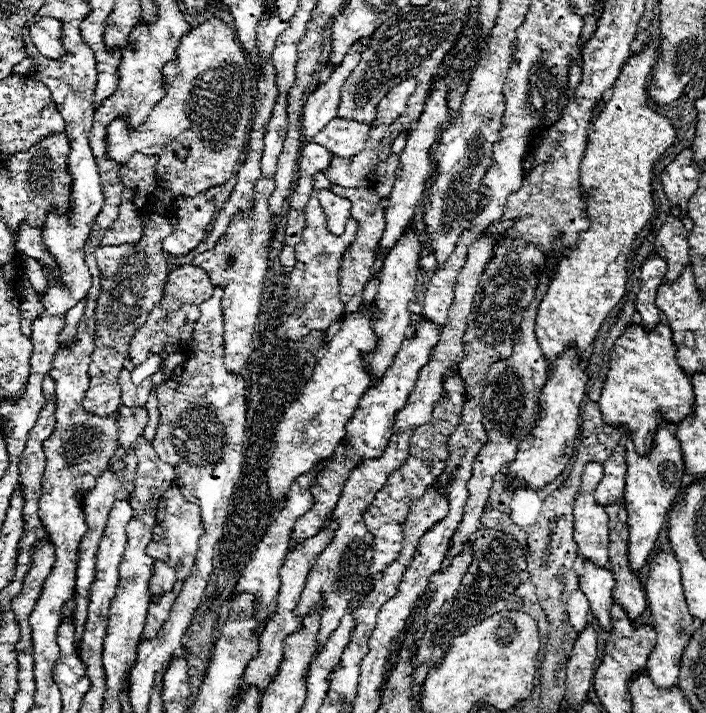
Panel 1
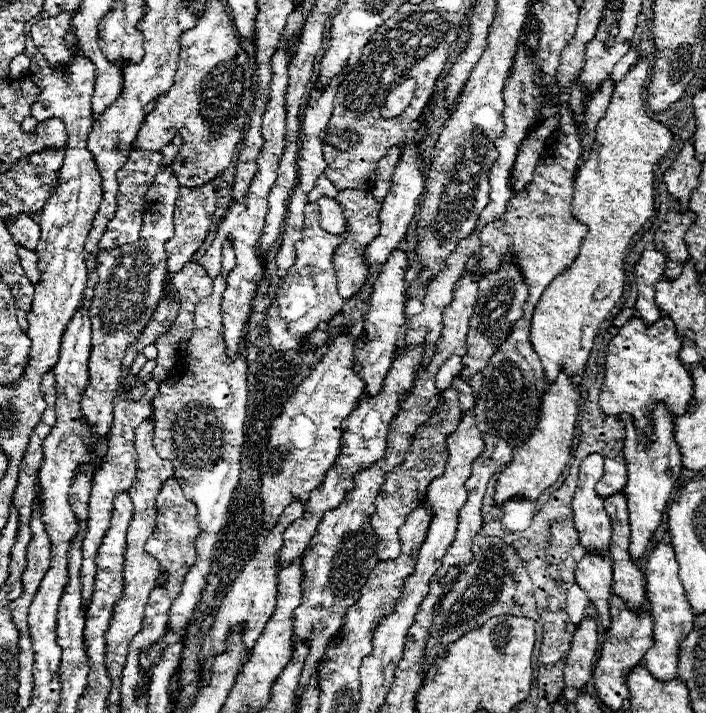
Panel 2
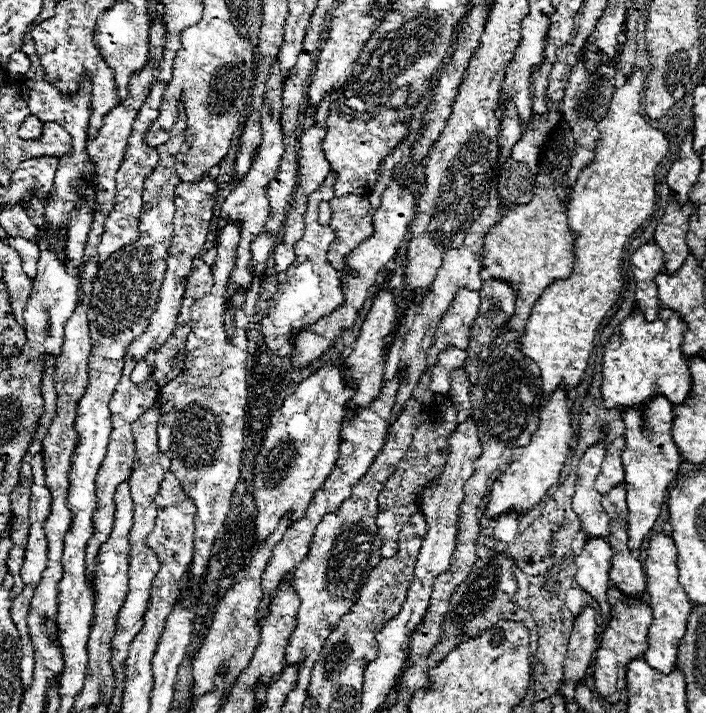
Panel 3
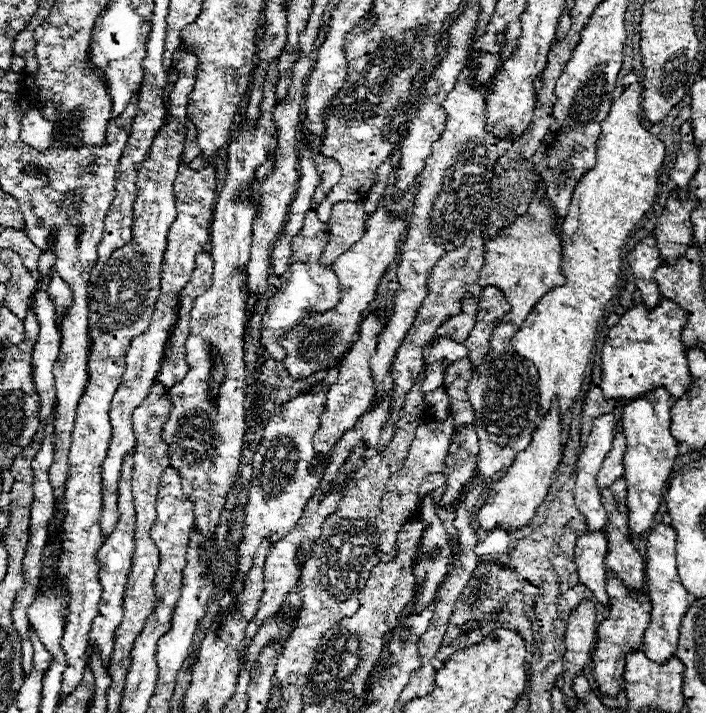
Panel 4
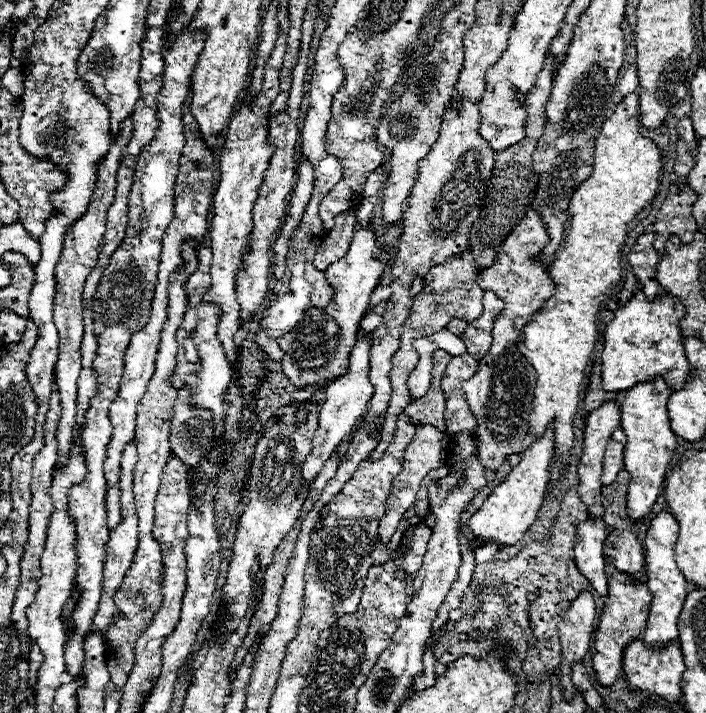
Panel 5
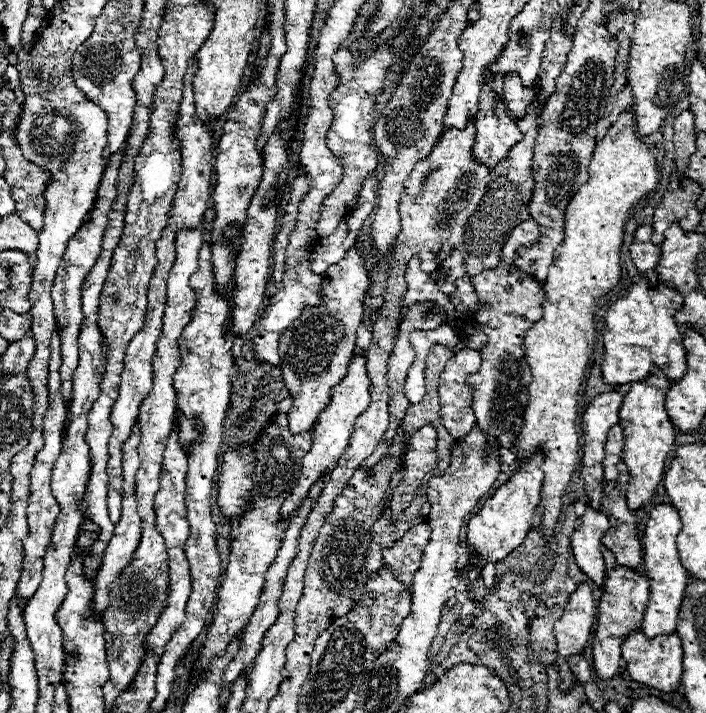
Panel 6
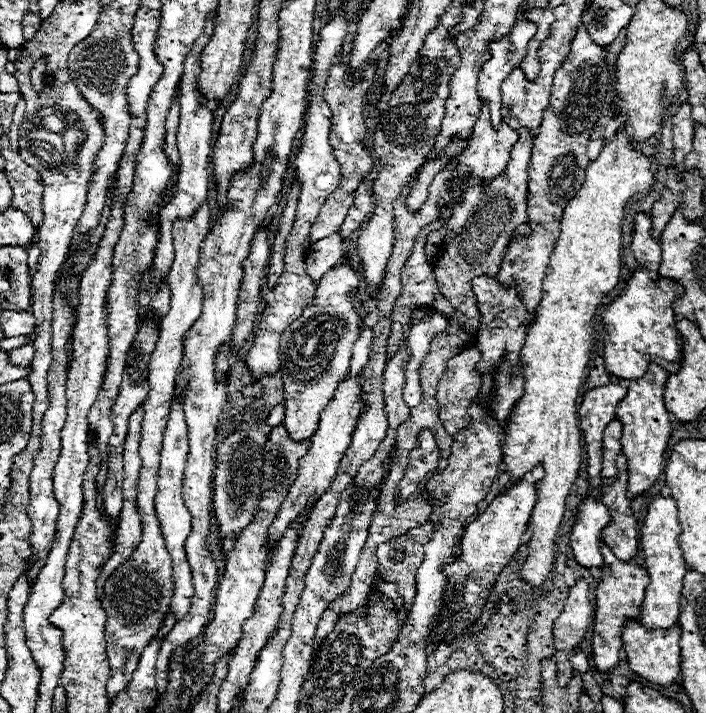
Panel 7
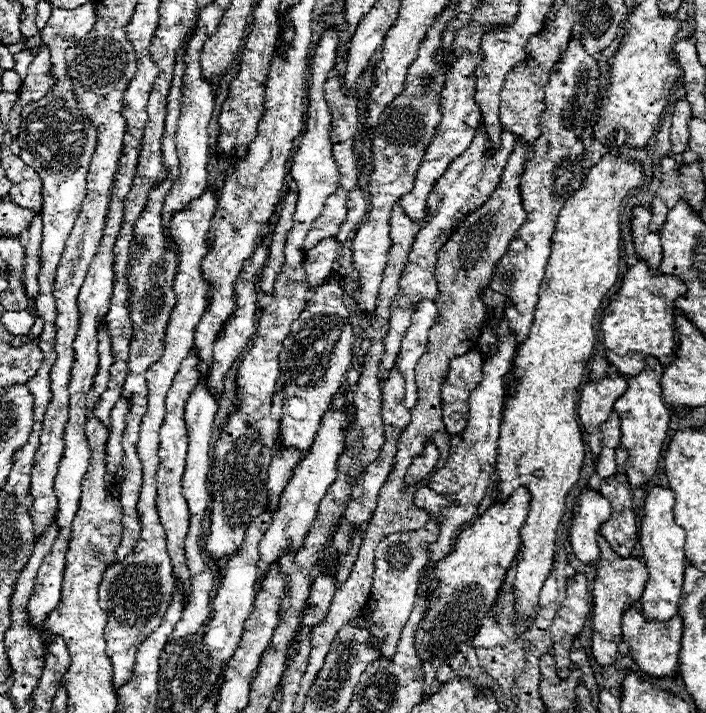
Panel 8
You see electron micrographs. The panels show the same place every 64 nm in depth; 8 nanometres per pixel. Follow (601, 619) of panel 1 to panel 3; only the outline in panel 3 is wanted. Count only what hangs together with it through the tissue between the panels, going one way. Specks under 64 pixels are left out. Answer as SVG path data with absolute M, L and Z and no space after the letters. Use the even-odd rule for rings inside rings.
M586 540L582 554L576 556L576 582L600 604L600 612L606 624L610 622L610 604L606 600L610 590L610 558L612 550L604 540Z

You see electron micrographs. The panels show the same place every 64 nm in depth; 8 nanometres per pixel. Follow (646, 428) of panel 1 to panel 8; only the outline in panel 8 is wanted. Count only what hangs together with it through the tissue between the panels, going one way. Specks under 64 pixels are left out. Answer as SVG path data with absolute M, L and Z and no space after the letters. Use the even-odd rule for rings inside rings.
M644 260L628 268L620 292L602 314L604 348L608 362L622 376L638 376L644 370L644 356L654 356L662 366L668 366L678 350L674 326L674 300L686 292L686 284L678 276L650 274Z

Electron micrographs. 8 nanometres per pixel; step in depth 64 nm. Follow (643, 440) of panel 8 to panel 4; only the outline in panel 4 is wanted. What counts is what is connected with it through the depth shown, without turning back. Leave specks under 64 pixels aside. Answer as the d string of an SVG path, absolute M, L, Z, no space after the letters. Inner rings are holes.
M656 388L642 398L630 400L622 408L622 428L628 442L624 452L624 478L628 486L628 526L632 538L650 530L678 458L678 444L670 434L670 422L670 396L664 388Z

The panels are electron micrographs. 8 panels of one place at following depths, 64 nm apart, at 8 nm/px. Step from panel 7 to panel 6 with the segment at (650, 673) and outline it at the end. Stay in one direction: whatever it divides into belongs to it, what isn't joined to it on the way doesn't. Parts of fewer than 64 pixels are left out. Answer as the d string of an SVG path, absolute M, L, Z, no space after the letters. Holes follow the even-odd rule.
M632 632L622 644L622 660L626 662L626 670L632 682L646 684L648 688L654 688L666 694L676 692L680 686L680 676L684 668L682 668L682 644L678 634L656 636L654 640L648 640L642 632Z

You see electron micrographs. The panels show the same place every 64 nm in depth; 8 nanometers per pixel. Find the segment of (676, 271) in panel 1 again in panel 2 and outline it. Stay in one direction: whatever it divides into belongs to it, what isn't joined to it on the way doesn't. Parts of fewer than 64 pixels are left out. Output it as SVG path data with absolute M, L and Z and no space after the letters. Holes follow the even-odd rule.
M670 212L654 236L656 250L660 250L666 256L664 276L668 280L678 278L684 262L690 260L688 246L684 244L684 234L688 232L688 228L690 228L690 220L684 214Z

